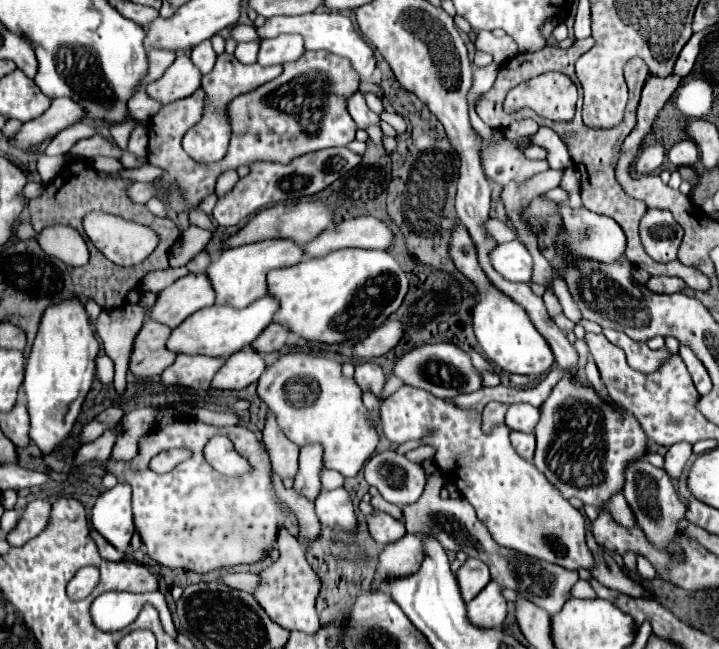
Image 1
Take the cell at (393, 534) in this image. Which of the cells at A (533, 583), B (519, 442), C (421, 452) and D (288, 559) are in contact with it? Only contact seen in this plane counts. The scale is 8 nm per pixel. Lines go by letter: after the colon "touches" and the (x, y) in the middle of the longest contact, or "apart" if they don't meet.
A: touches (404, 526)
B: apart
C: apart
D: apart

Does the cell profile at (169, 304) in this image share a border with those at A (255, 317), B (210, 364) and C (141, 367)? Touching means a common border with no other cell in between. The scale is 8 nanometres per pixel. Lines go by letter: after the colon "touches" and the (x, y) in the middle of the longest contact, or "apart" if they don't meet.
A: touches (193, 313)
B: apart
C: touches (160, 322)

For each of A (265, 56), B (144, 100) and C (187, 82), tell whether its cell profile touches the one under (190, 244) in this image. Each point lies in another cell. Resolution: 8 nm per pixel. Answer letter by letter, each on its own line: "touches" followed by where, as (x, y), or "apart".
A: apart
B: apart
C: apart

